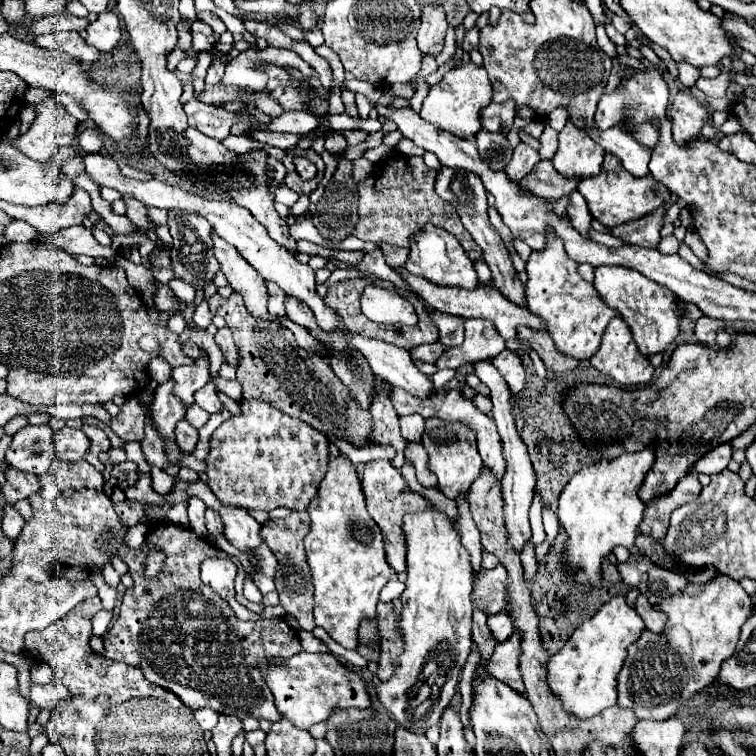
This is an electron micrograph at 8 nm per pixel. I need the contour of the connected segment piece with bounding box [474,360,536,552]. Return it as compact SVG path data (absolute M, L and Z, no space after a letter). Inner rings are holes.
M482 360L476 362L474 366L476 376L490 388L490 400L494 404L492 414L494 414L494 422L500 430L500 438L502 438L502 446L504 446L504 458L506 458L506 474L502 480L502 496L504 496L504 520L506 520L506 530L508 530L508 540L512 544L512 548L516 552L522 552L524 544L530 540L530 522L528 522L528 508L532 504L532 496L534 496L534 486L536 486L536 478L534 478L534 470L532 470L532 462L528 458L526 446L514 426L514 418L510 414L510 394L506 388L504 378L500 376L500 372L492 366L490 360Z

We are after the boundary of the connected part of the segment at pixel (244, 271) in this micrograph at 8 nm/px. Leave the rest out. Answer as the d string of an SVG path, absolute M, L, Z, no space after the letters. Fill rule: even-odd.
M214 230L210 236L212 236L214 256L220 264L220 270L228 278L230 286L242 294L250 314L256 314L256 316L268 318L268 320L274 318L268 312L266 280L260 278L260 274L256 274L256 270L252 270L252 266L248 266L248 262L244 262L244 258L240 258L240 252L232 244L224 242Z

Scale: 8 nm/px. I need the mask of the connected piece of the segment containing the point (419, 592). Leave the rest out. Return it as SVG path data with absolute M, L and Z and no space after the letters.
M430 506L424 512L414 512L404 516L404 532L406 532L406 548L408 548L408 578L406 590L402 594L402 636L404 636L404 652L398 656L398 664L394 666L394 674L388 682L380 682L374 690L382 708L386 708L394 720L414 732L426 734L430 726L438 724L444 708L452 700L458 684L458 676L466 662L466 656L472 646L470 624L472 624L472 590L474 576L470 568L470 554L462 548L460 536L456 534L452 520L442 514L438 508Z

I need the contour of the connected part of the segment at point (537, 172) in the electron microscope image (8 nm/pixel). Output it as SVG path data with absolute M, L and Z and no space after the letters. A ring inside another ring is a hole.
M550 160L538 162L534 170L528 176L524 176L524 180L520 180L520 184L524 184L536 196L558 200L570 194L578 182L568 182L568 178L560 178L560 174L556 174L556 170L552 170L550 164Z

